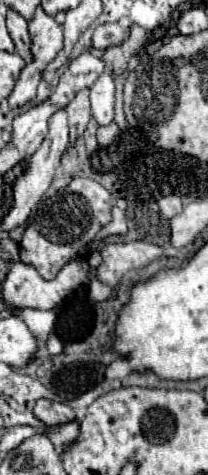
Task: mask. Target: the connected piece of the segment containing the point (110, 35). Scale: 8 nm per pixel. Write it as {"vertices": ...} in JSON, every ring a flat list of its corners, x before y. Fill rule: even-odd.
{"vertices":[[107,23,107,25,99,25,93,33,93,47,95,49,107,49,113,45,119,45,123,39,127,37,127,29,117,25,117,23]]}

